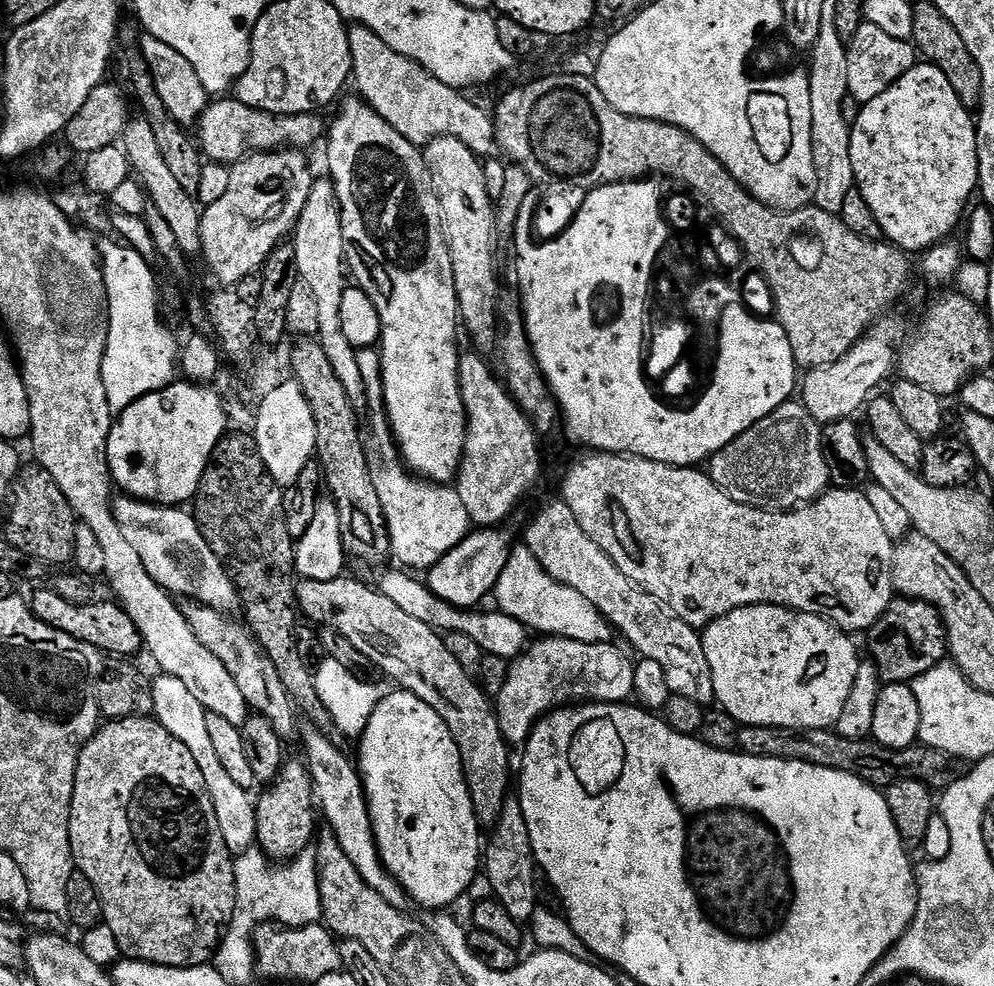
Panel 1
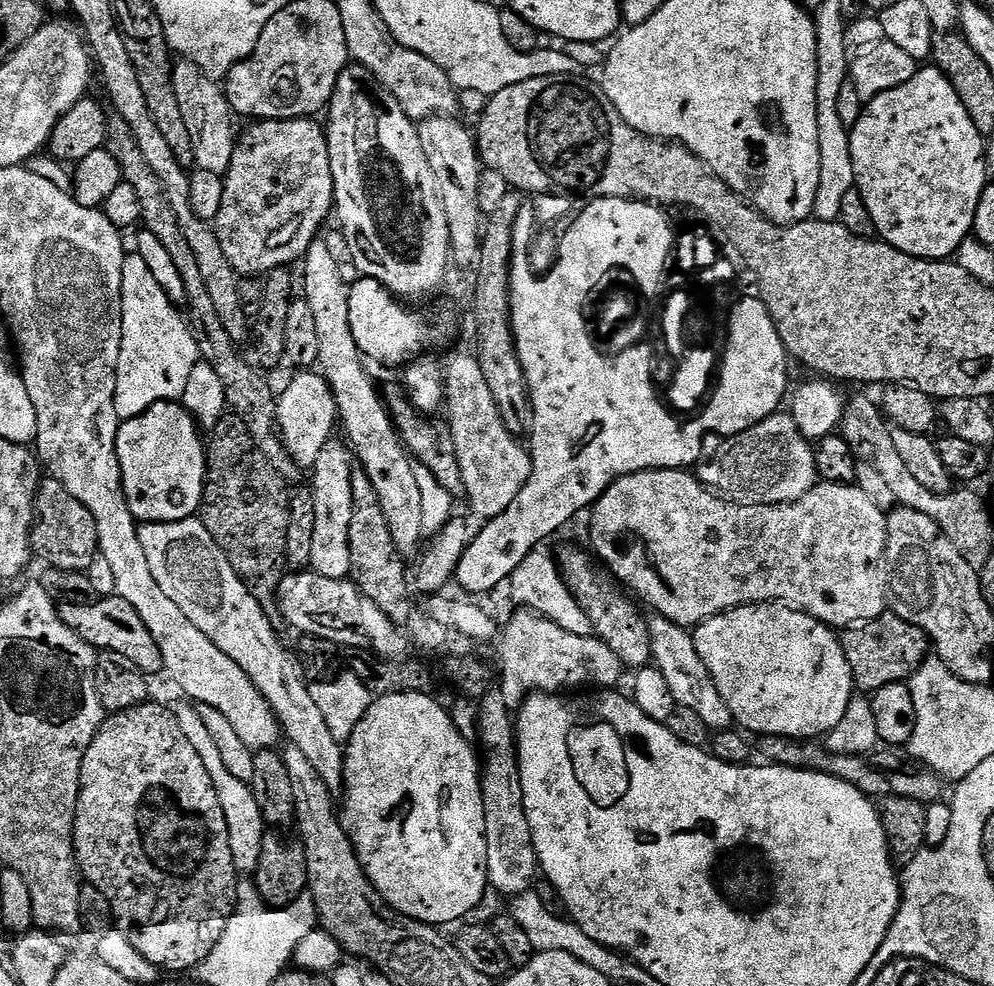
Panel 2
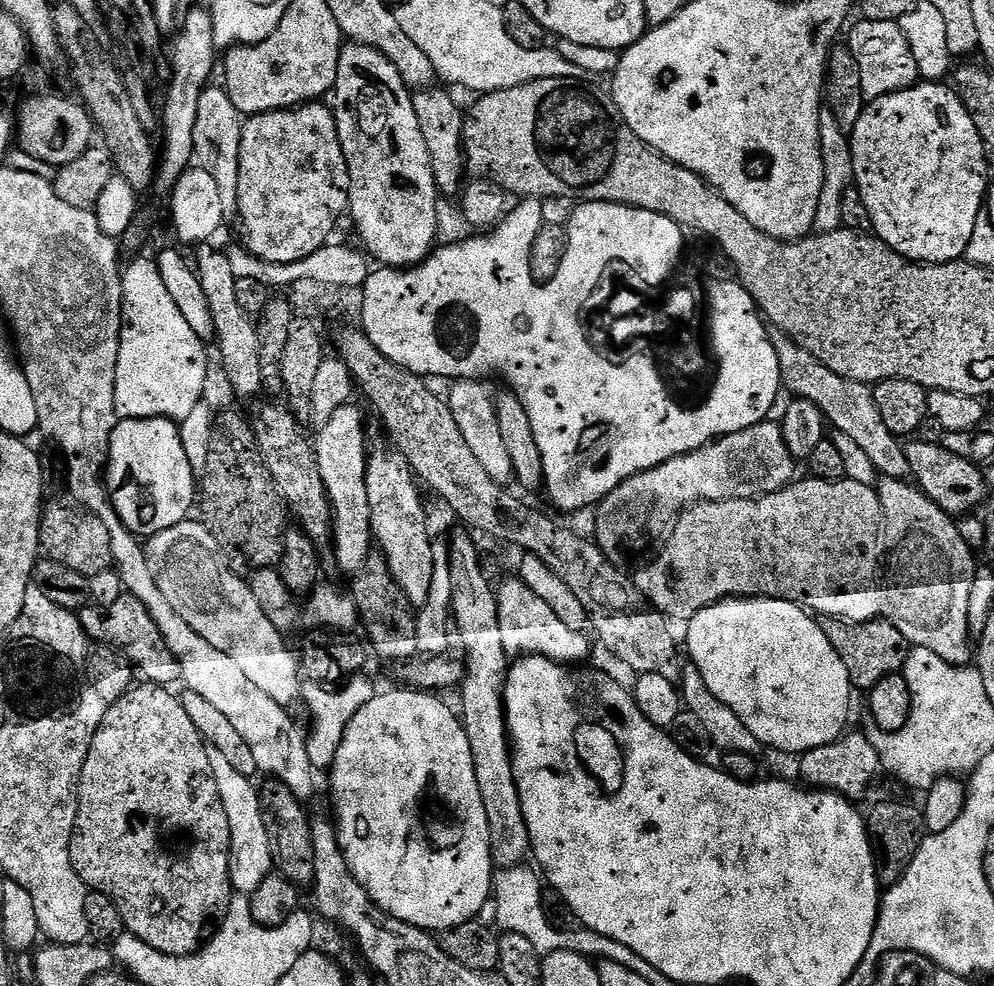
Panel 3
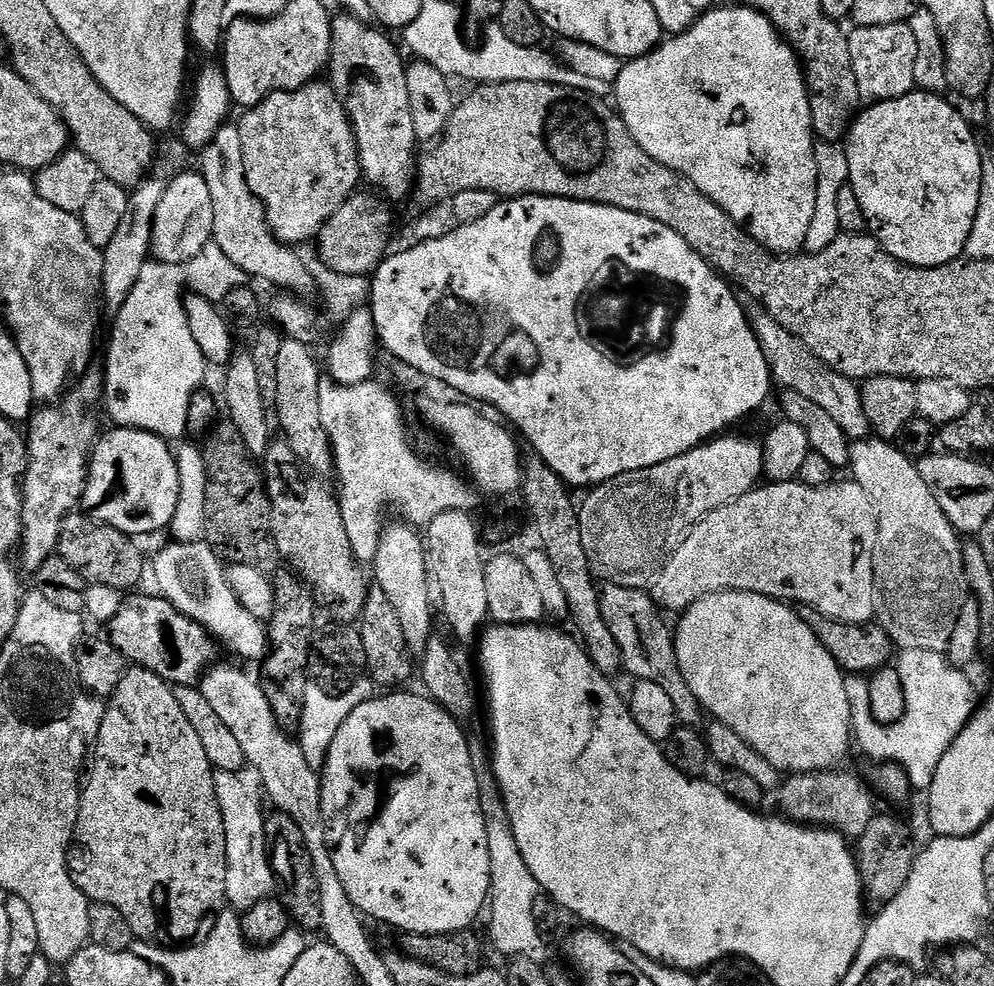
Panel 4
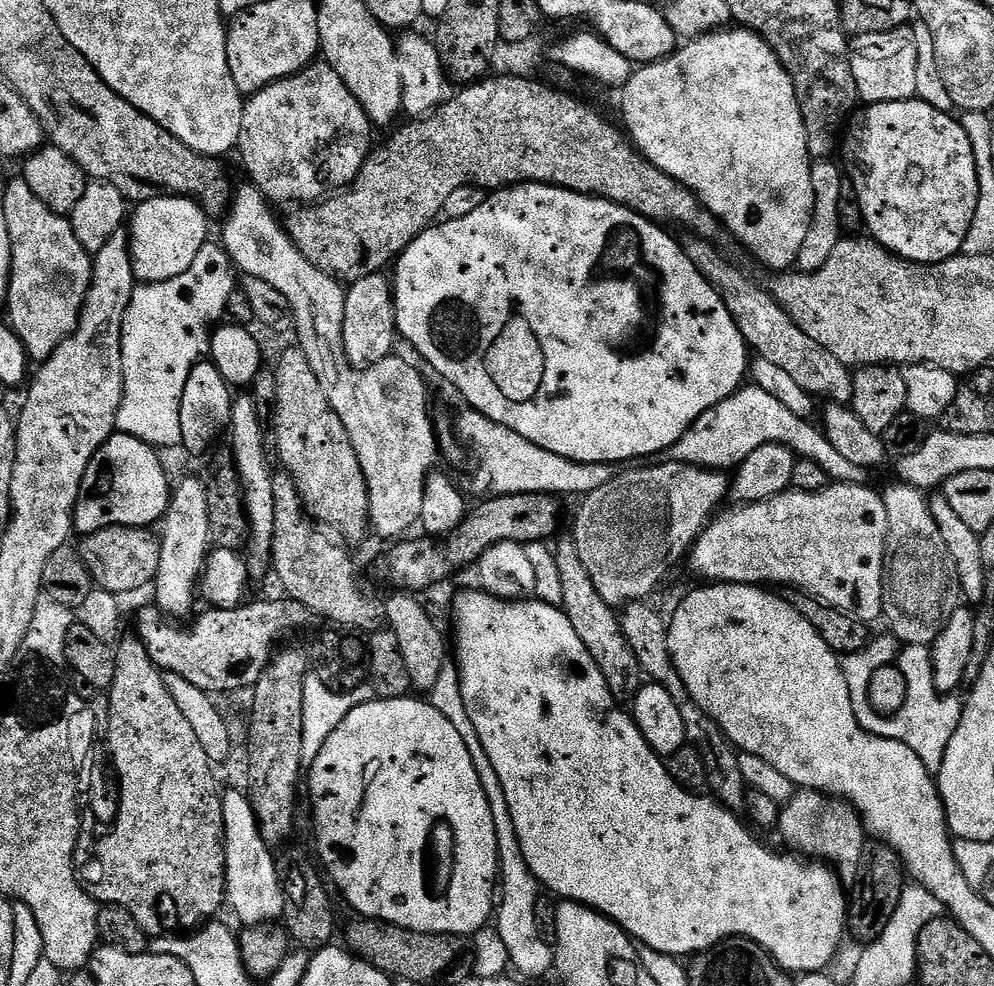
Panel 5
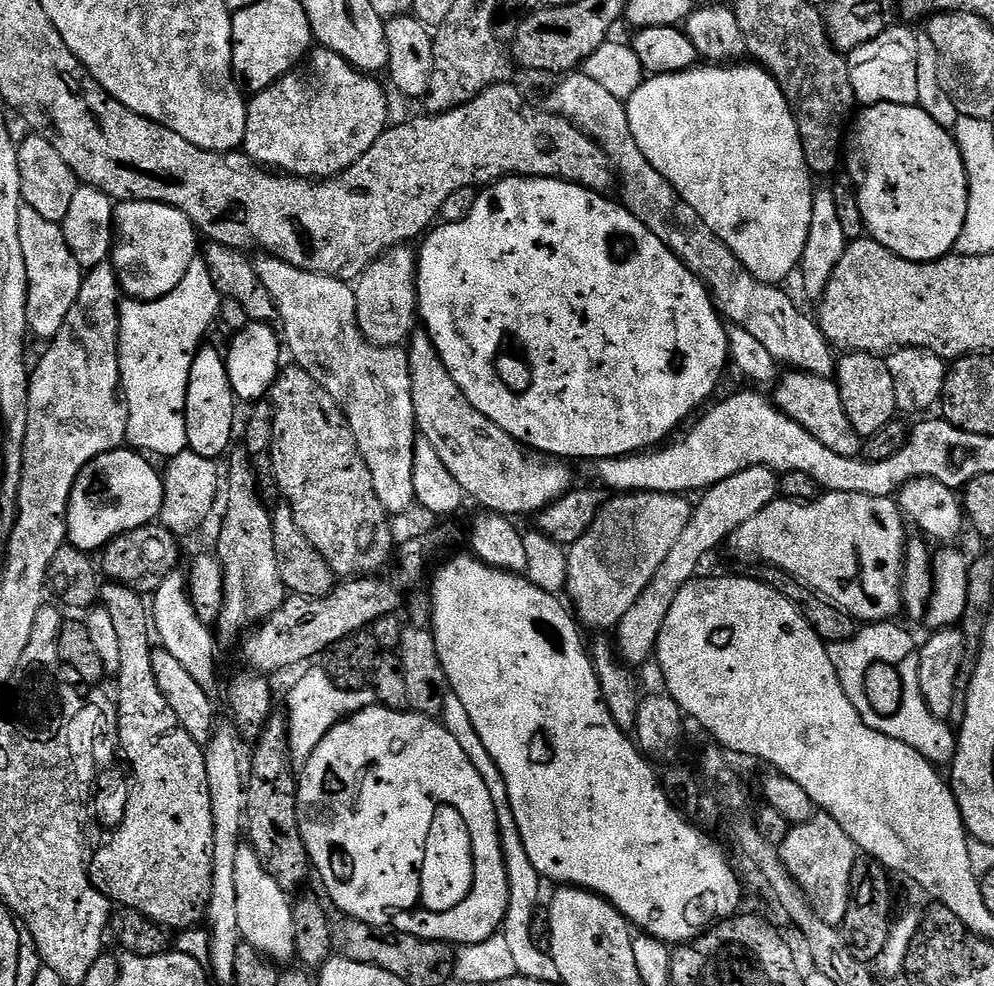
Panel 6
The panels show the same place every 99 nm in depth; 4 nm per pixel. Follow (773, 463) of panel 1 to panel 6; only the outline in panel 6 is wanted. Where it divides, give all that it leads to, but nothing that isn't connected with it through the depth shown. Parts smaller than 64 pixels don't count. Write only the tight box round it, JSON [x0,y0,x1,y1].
[566,492,693,629]

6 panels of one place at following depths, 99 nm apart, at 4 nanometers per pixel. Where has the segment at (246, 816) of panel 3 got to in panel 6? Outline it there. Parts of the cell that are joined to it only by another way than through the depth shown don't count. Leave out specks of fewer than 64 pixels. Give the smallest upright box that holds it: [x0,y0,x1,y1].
[234,846,296,966]

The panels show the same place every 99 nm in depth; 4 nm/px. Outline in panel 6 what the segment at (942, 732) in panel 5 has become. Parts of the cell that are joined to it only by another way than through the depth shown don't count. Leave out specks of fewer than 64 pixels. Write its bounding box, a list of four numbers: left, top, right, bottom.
[828,621,956,766]

